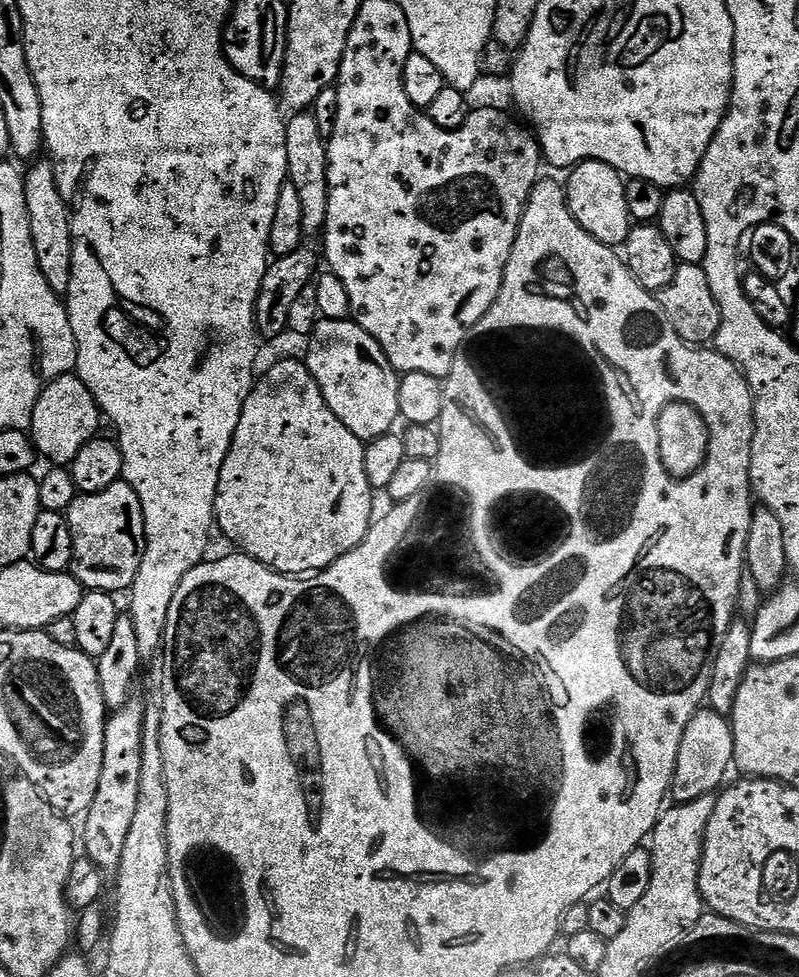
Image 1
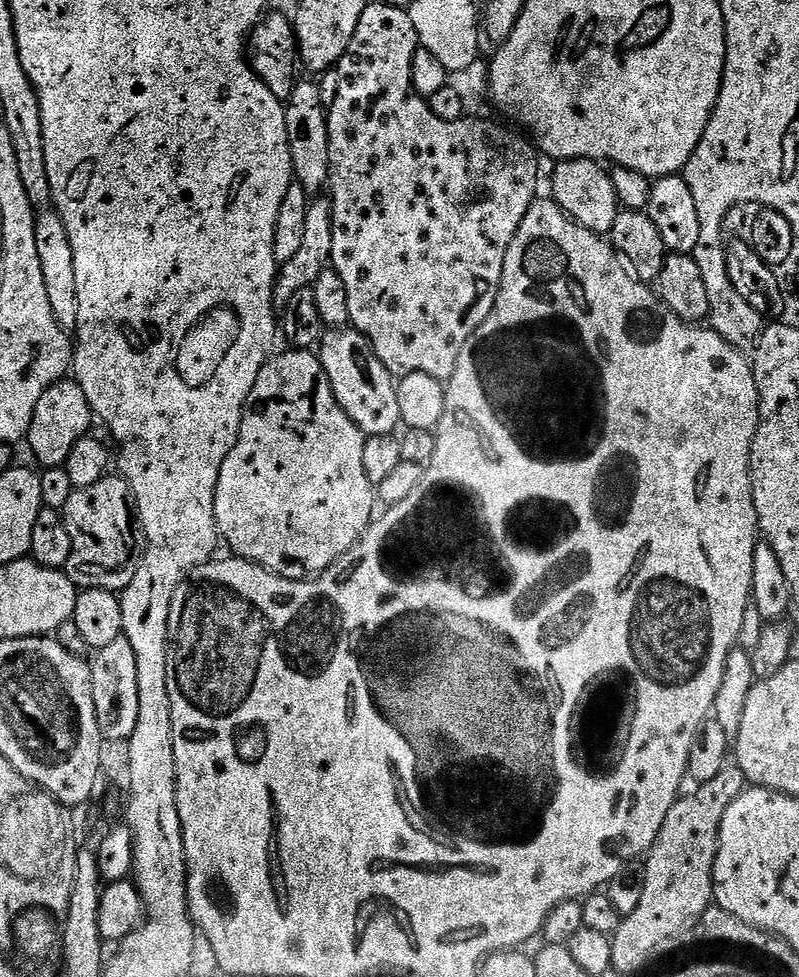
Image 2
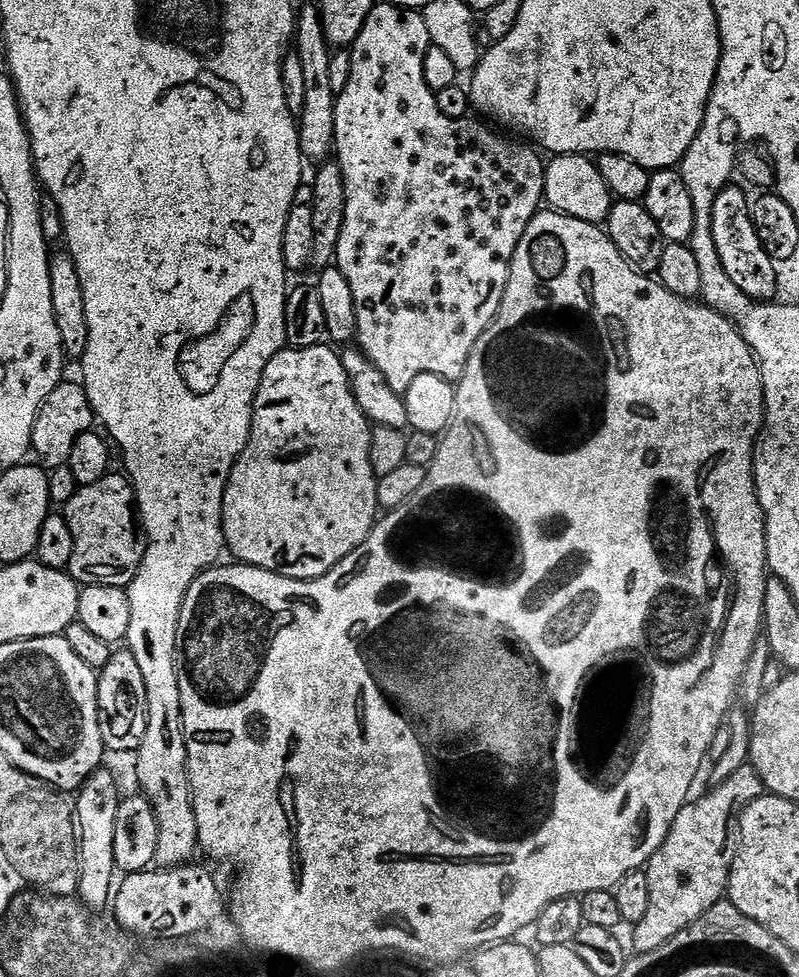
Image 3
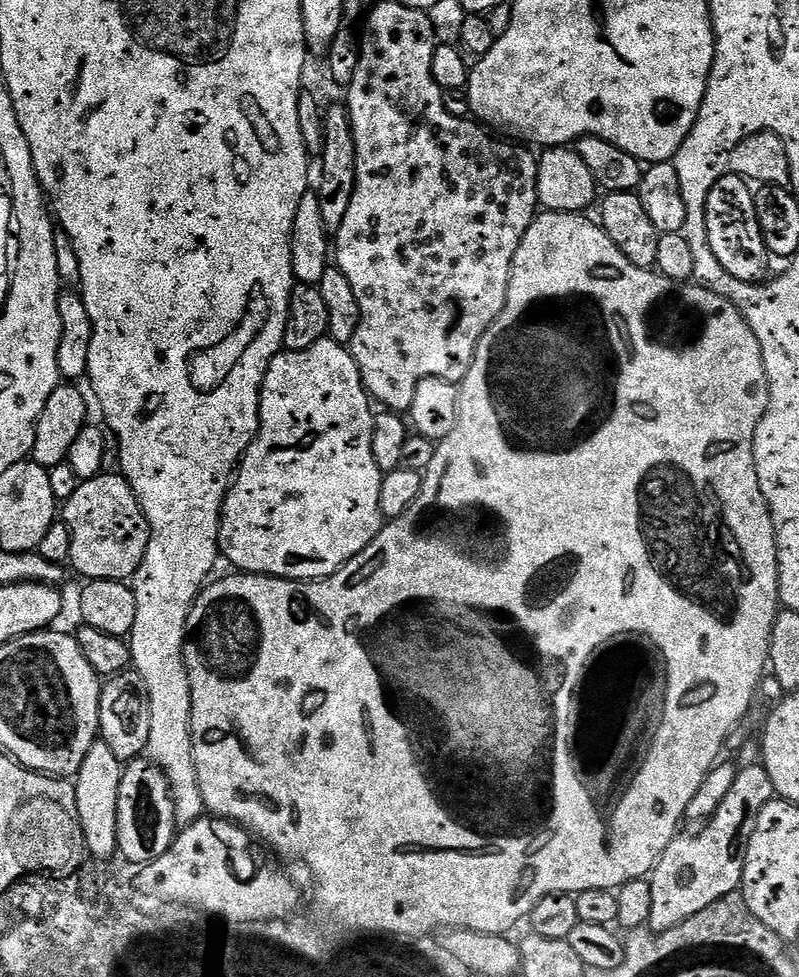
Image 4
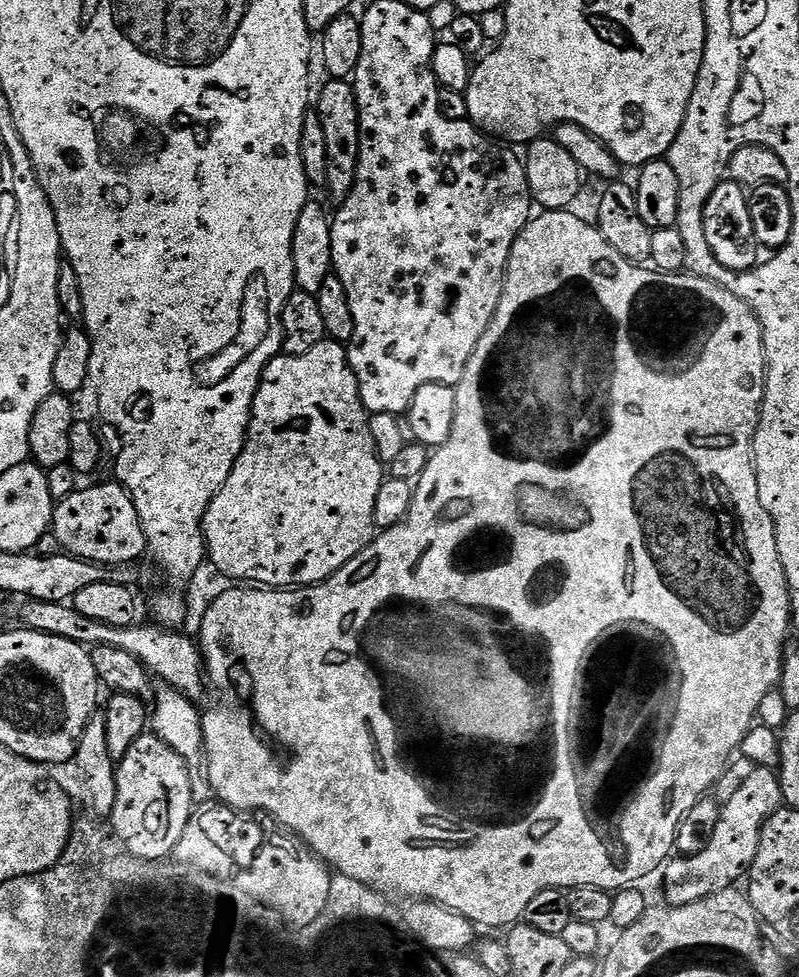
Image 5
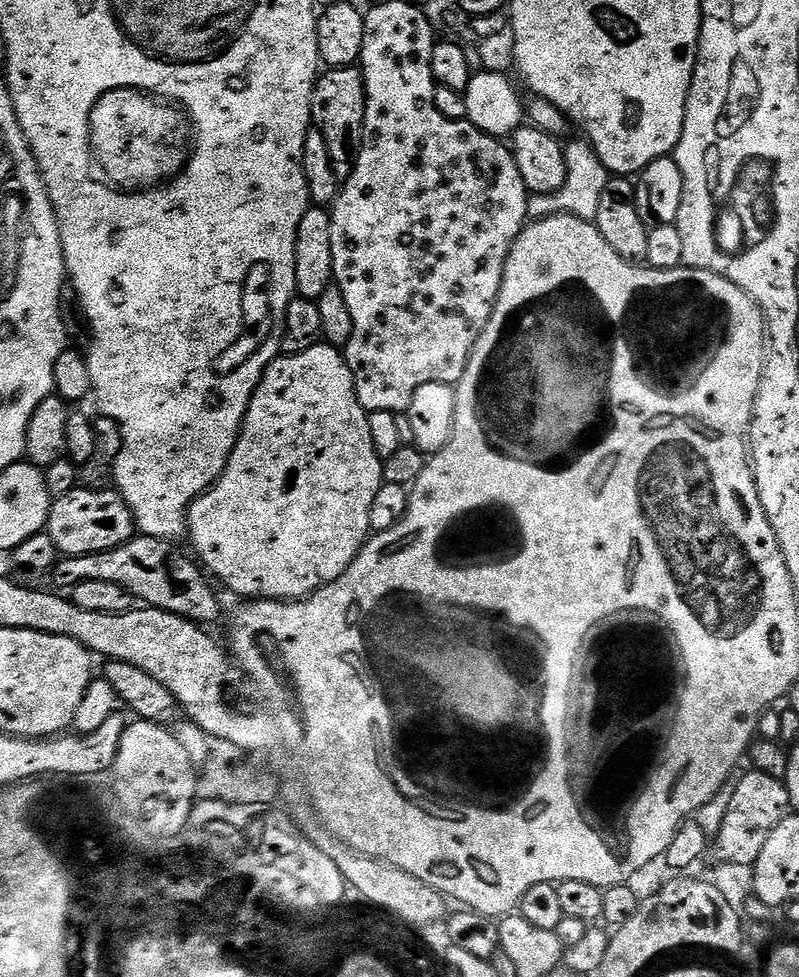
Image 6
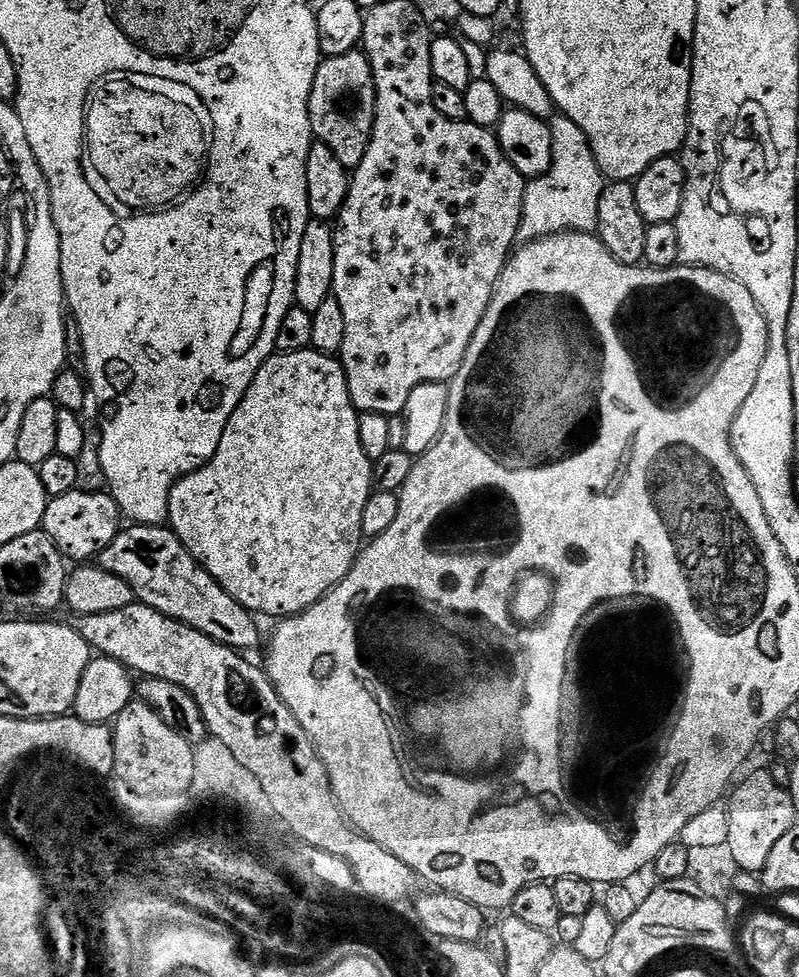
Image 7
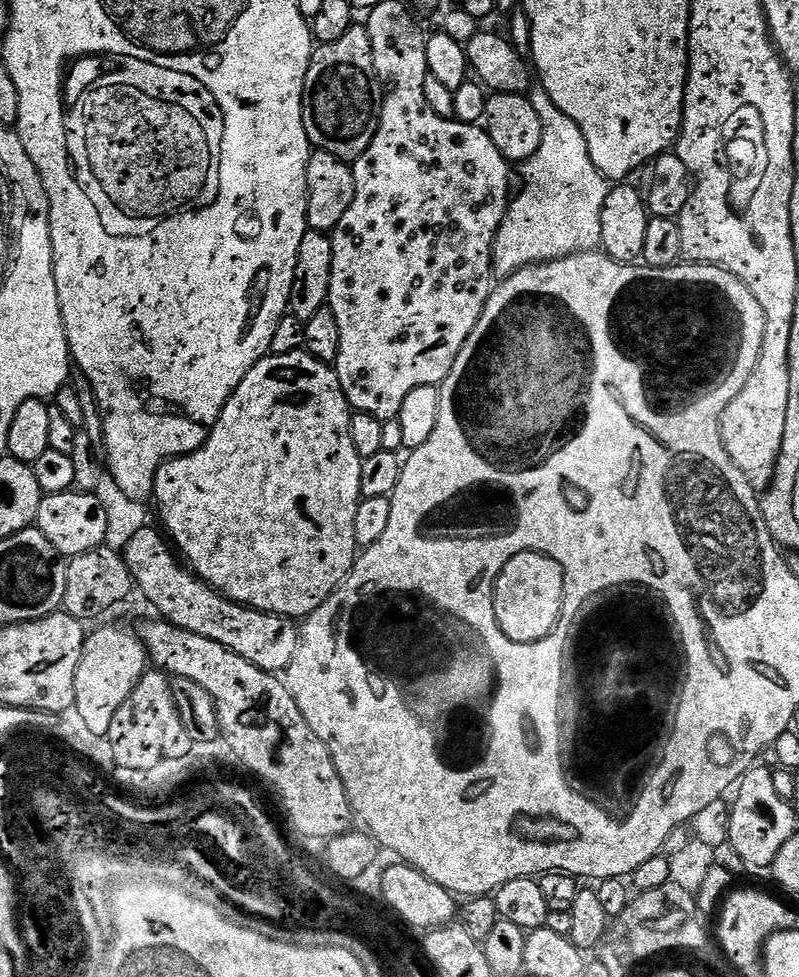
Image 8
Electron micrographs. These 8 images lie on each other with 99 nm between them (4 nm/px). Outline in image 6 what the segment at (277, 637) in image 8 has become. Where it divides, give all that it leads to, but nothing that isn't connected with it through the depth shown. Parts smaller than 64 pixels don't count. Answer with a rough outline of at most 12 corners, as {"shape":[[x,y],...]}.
{"shape":[[167,540],[61,559],[60,590],[114,582],[141,605],[208,626],[209,577]]}

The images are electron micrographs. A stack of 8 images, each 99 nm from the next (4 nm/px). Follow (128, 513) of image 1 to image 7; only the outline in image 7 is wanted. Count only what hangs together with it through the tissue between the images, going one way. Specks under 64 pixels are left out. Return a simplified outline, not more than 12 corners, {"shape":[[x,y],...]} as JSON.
{"shape":[[107,491],[53,496],[42,531],[88,562],[121,531]]}

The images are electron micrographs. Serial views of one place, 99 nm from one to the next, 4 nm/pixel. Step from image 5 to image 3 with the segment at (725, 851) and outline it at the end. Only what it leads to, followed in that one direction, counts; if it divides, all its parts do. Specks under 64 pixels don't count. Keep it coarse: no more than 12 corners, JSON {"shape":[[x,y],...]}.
{"shape":[[751,766],[697,795],[647,862],[633,953],[658,950],[725,899]]}

